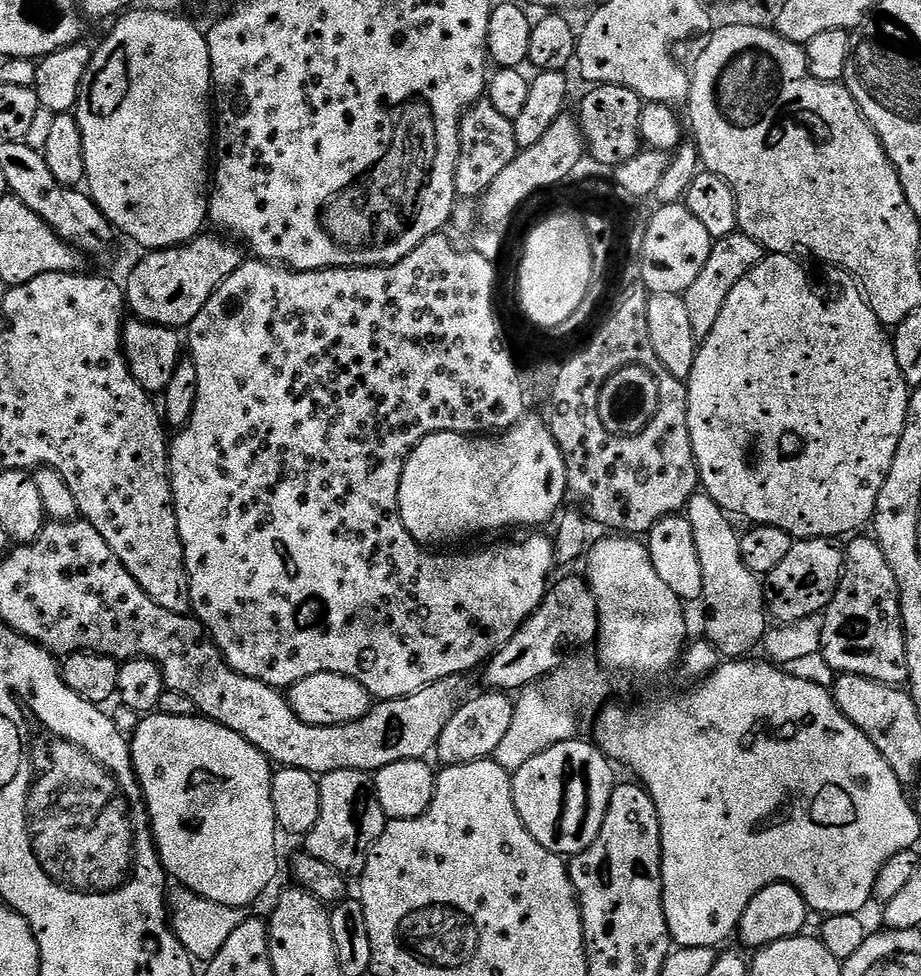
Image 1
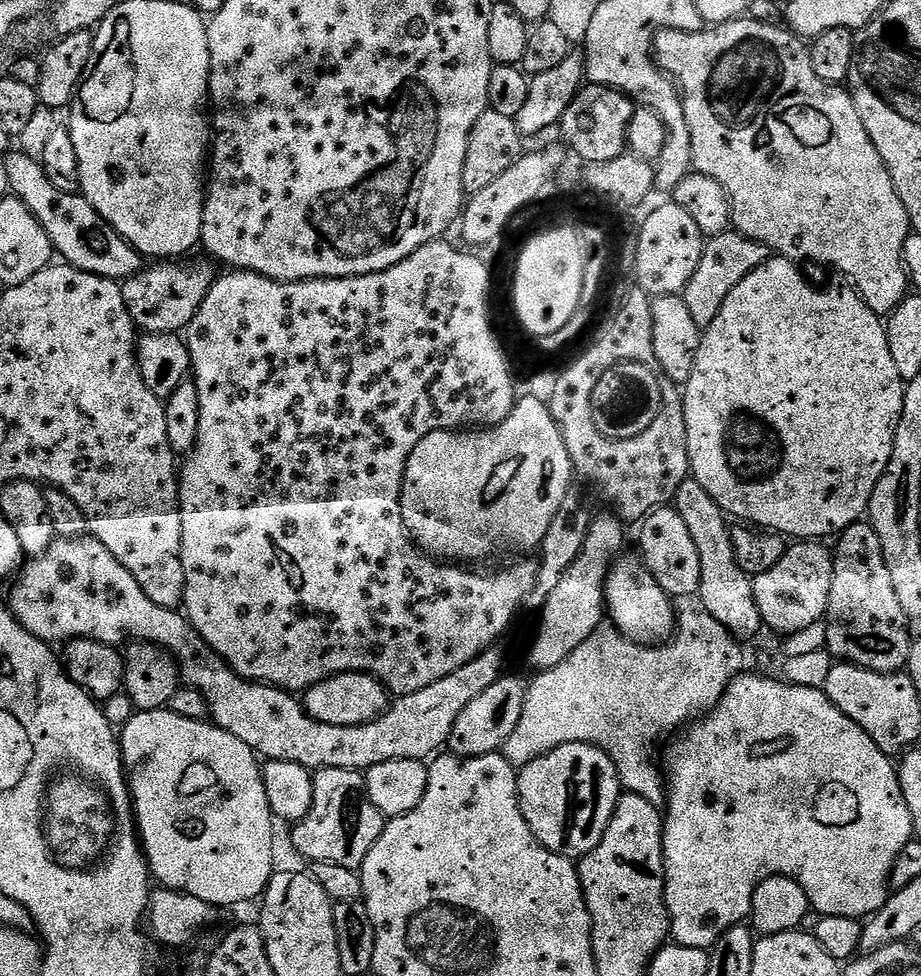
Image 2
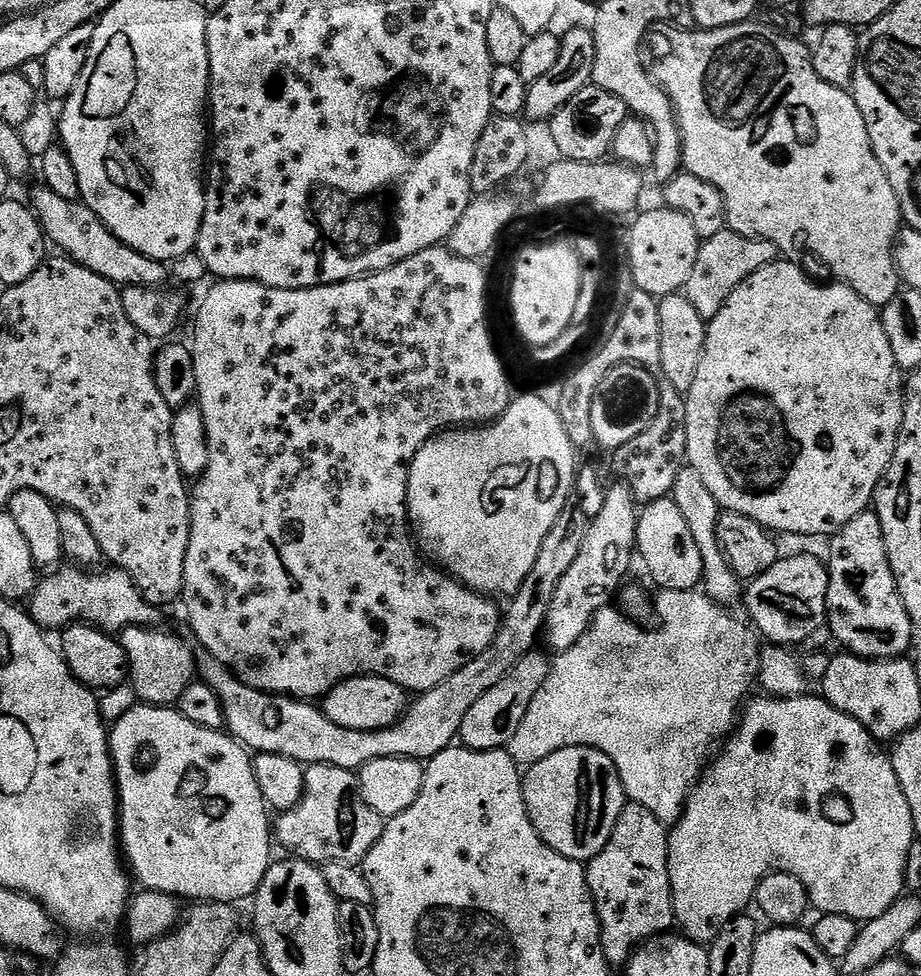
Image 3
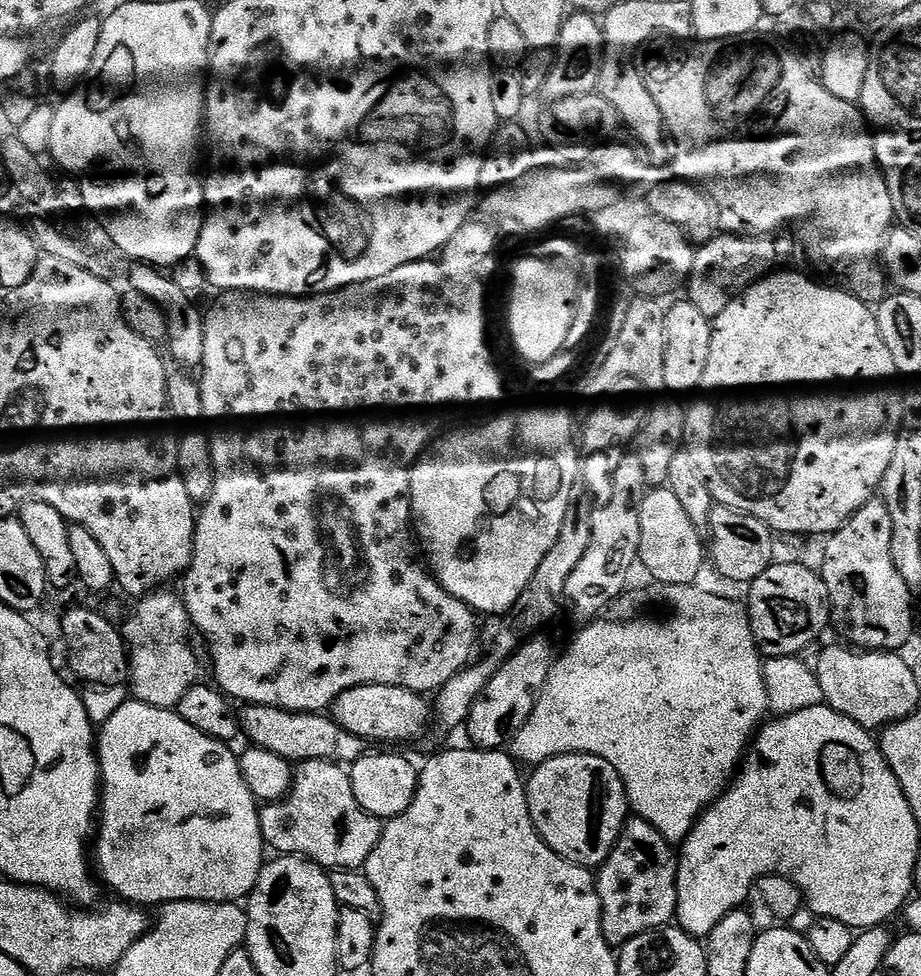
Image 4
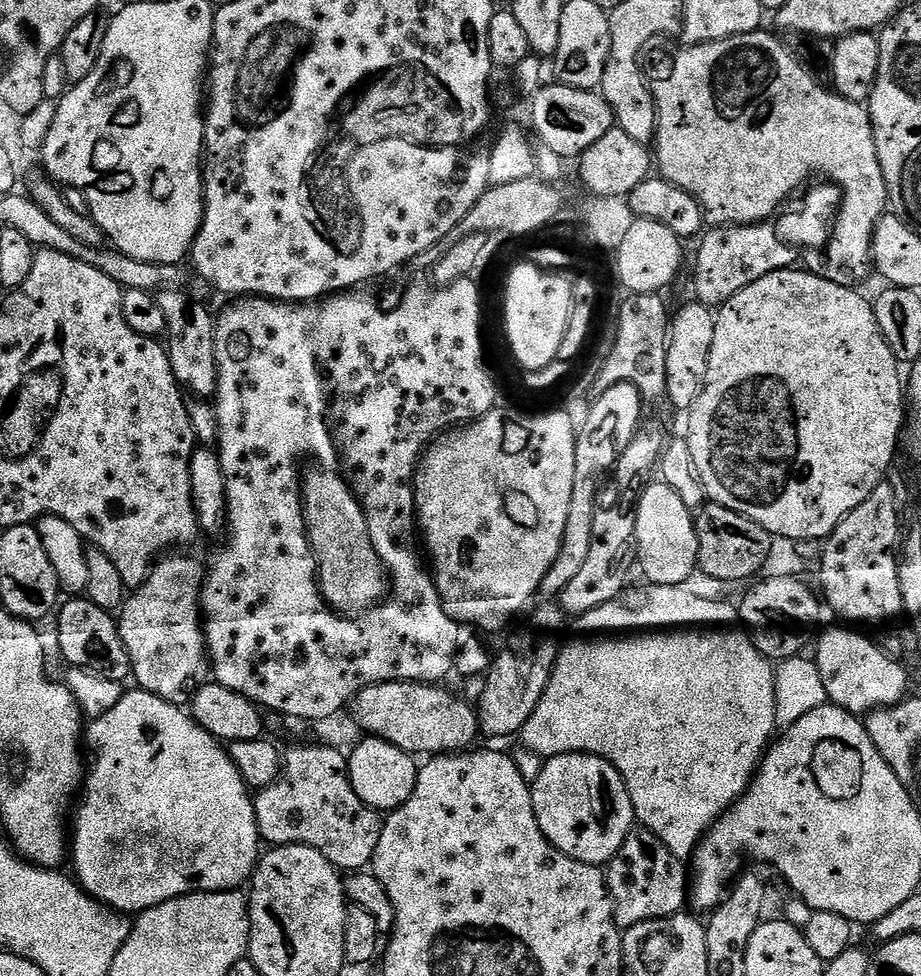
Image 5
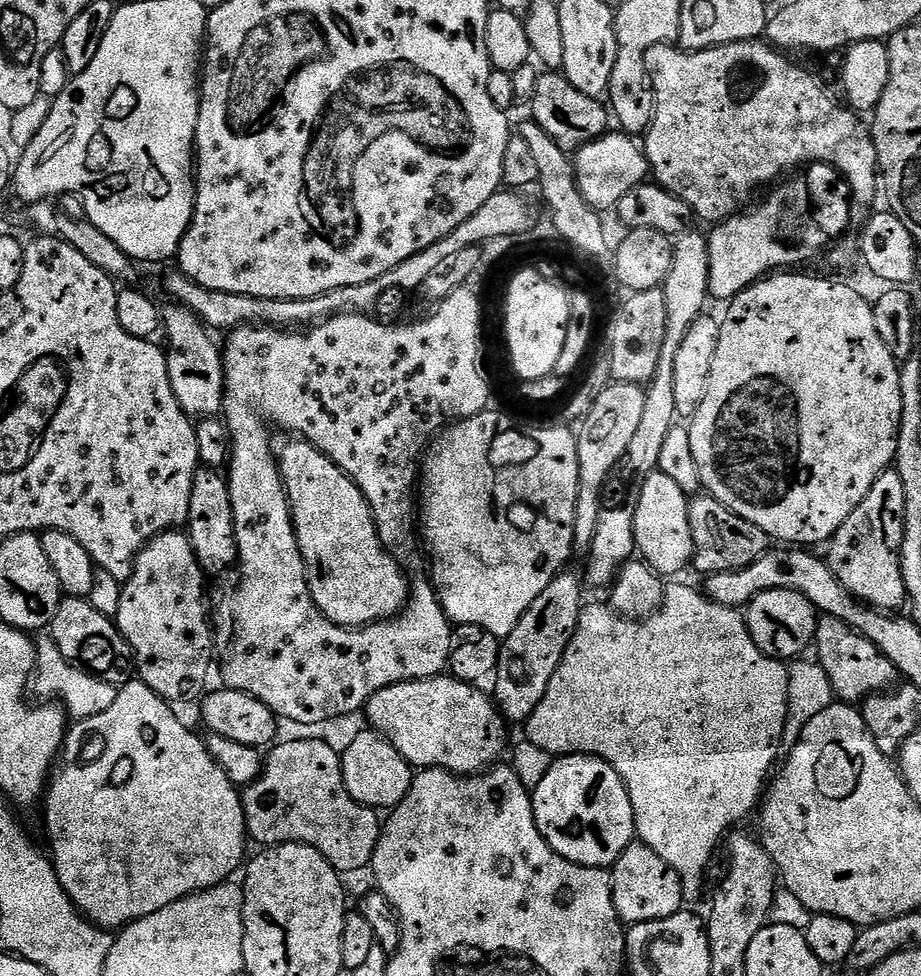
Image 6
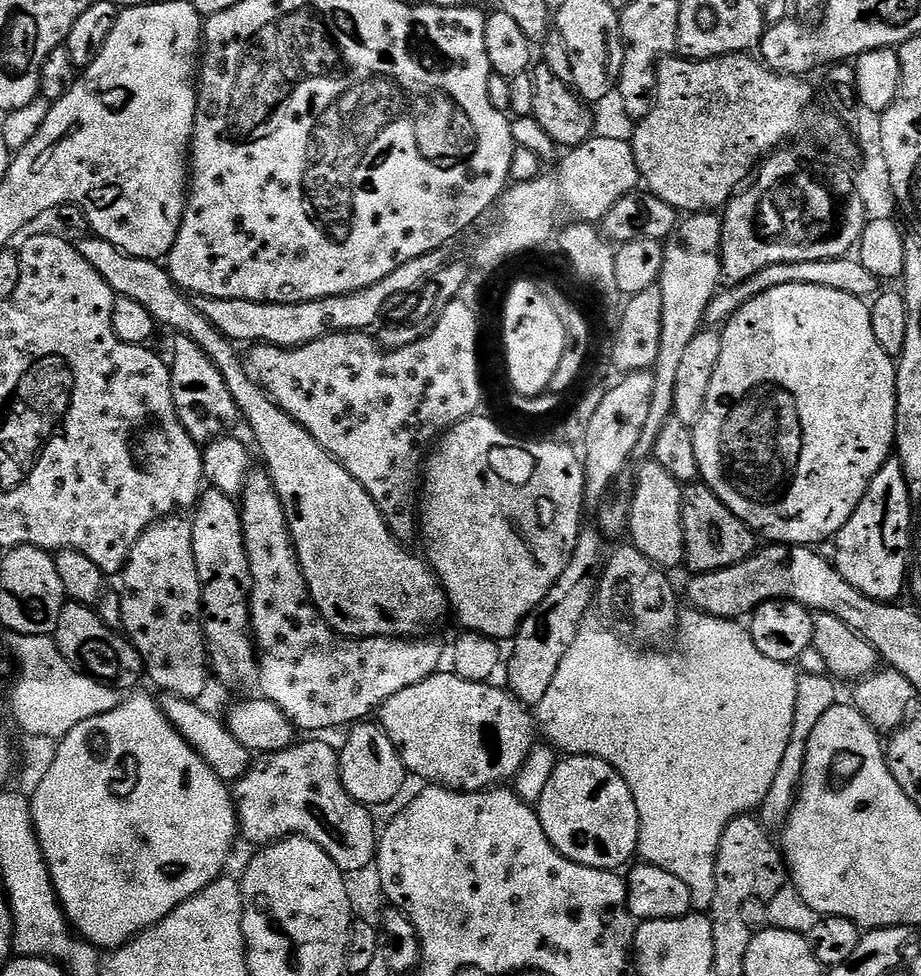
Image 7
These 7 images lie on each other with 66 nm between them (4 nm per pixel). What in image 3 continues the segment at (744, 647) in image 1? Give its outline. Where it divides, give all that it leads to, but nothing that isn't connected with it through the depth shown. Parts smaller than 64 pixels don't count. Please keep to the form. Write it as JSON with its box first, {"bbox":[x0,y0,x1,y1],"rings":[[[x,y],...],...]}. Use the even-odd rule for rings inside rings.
{"bbox":[670,466,742,606],"rings":[[[685,466],[678,474],[678,482],[674,482],[674,490],[670,499],[676,503],[678,510],[682,510],[682,518],[686,518],[686,526],[690,526],[690,534],[694,534],[694,542],[698,542],[698,550],[702,550],[703,591],[717,604],[732,606],[732,603],[739,596],[741,599],[742,581],[740,577],[734,574],[732,567],[728,565],[722,546],[718,542],[716,527],[722,511],[720,503],[716,501],[714,494],[710,494],[710,489],[706,487],[706,482],[702,482],[698,470],[694,470],[691,466]]]}

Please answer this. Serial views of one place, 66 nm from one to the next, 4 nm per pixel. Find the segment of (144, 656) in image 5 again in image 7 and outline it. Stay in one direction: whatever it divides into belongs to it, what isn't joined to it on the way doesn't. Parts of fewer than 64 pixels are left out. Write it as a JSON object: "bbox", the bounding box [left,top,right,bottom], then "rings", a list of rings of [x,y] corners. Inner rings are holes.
{"bbox":[119,514,210,701],"rings":[[[173,514],[149,526],[132,547],[122,579],[124,590],[119,593],[122,628],[142,658],[147,679],[152,679],[161,688],[161,693],[199,701],[210,681],[210,657],[204,639],[202,585],[194,562],[191,519],[184,517],[183,520],[180,514]]]}

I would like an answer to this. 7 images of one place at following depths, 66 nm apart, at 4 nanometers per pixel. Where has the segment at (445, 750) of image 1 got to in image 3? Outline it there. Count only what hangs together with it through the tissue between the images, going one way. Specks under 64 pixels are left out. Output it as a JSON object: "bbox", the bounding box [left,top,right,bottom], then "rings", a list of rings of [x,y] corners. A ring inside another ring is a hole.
{"bbox":[459,650,552,752],"rings":[[[533,650],[524,655],[522,662],[498,686],[486,690],[474,706],[466,713],[466,718],[462,721],[459,743],[465,748],[475,752],[489,752],[495,748],[503,749],[514,738],[518,726],[522,726],[522,718],[526,718],[526,710],[530,710],[530,702],[534,700],[534,694],[542,686],[542,682],[550,674],[552,660],[544,657],[540,650]]]}

